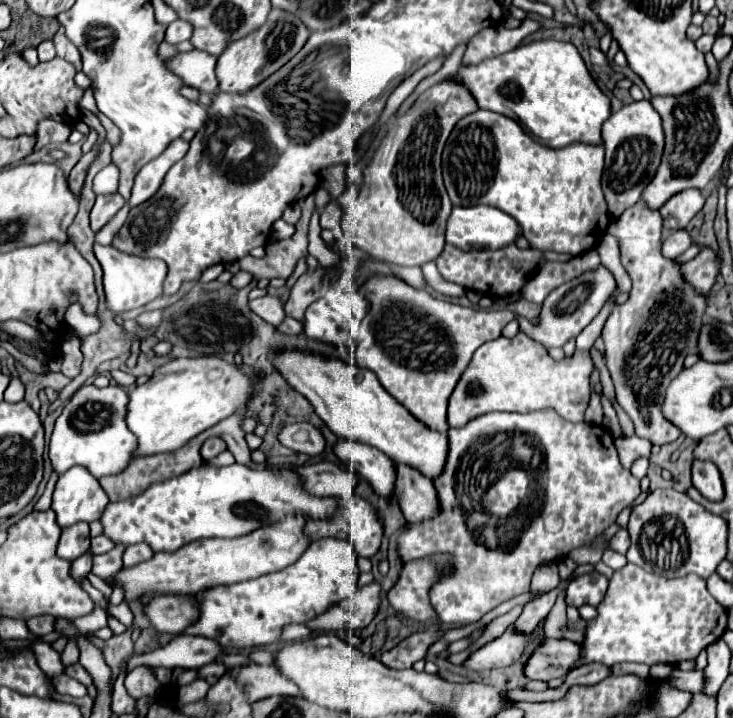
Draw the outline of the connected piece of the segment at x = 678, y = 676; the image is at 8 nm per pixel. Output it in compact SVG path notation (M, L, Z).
M673 670L669 678L673 680L673 684L679 684L681 690L695 692L697 688L699 688L699 690L705 688L705 674L703 674L703 670L691 670L691 672Z

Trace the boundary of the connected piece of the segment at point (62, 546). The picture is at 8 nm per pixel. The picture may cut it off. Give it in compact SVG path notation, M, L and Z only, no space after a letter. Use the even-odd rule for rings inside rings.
M79 522L63 530L57 546L57 556L73 562L75 558L83 556L87 548L89 548L89 526L85 522Z

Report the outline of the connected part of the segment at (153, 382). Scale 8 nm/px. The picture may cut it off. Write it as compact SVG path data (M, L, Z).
M217 356L175 358L159 366L153 376L129 392L125 422L137 436L135 458L181 448L193 436L215 426L237 408L245 406L251 396L251 382L237 368Z

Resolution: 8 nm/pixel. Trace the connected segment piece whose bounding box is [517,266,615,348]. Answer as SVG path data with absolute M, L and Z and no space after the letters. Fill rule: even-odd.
M599 266L597 270L585 272L585 274L577 276L575 280L561 284L559 288L555 288L545 298L537 324L517 316L521 332L525 332L529 338L541 342L545 348L561 348L571 338L575 338L599 314L599 310L603 308L605 300L611 296L613 290L615 290L615 278L613 278L613 274L605 266Z

